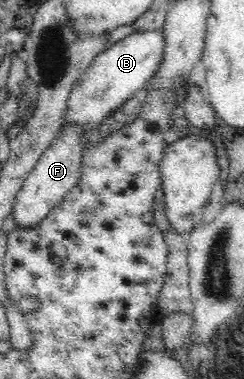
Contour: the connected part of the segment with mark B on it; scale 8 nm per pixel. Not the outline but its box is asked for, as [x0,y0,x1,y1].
[63,30,164,134]

